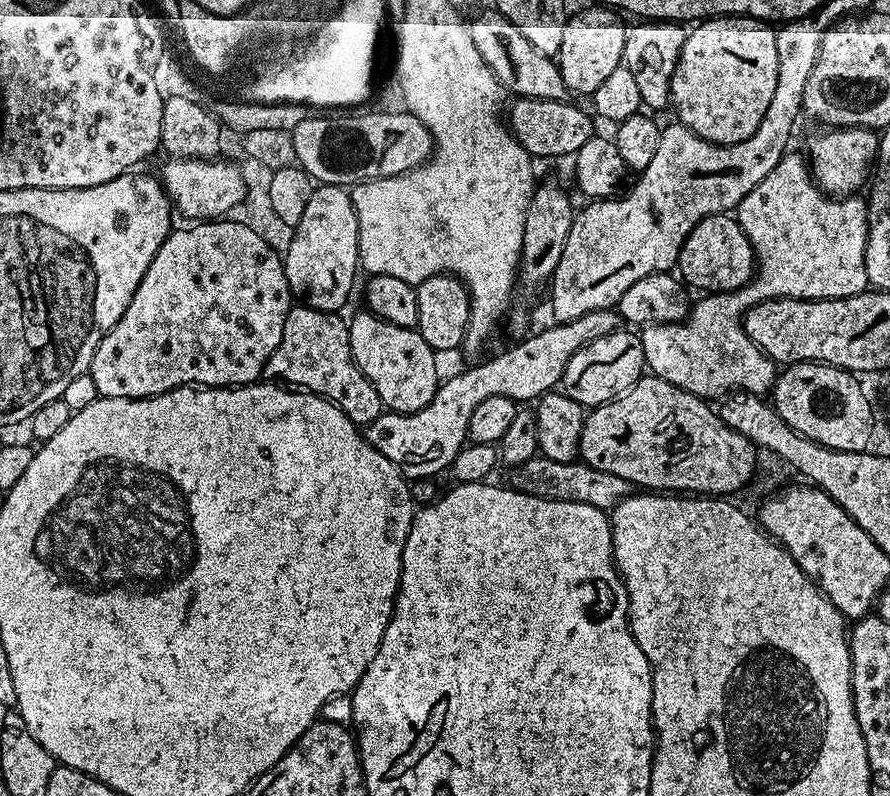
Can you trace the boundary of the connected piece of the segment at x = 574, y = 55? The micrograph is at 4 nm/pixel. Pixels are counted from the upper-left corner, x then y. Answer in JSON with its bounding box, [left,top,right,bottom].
[558,6,626,98]

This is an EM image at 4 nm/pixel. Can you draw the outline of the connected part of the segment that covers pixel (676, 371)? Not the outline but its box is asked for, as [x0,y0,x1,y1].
[639,150,869,398]

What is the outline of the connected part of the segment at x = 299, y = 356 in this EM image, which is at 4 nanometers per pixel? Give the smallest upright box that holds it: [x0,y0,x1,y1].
[264,306,382,426]

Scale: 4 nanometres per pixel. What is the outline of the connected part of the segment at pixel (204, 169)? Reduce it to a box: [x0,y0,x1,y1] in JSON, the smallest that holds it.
[162,158,244,222]

